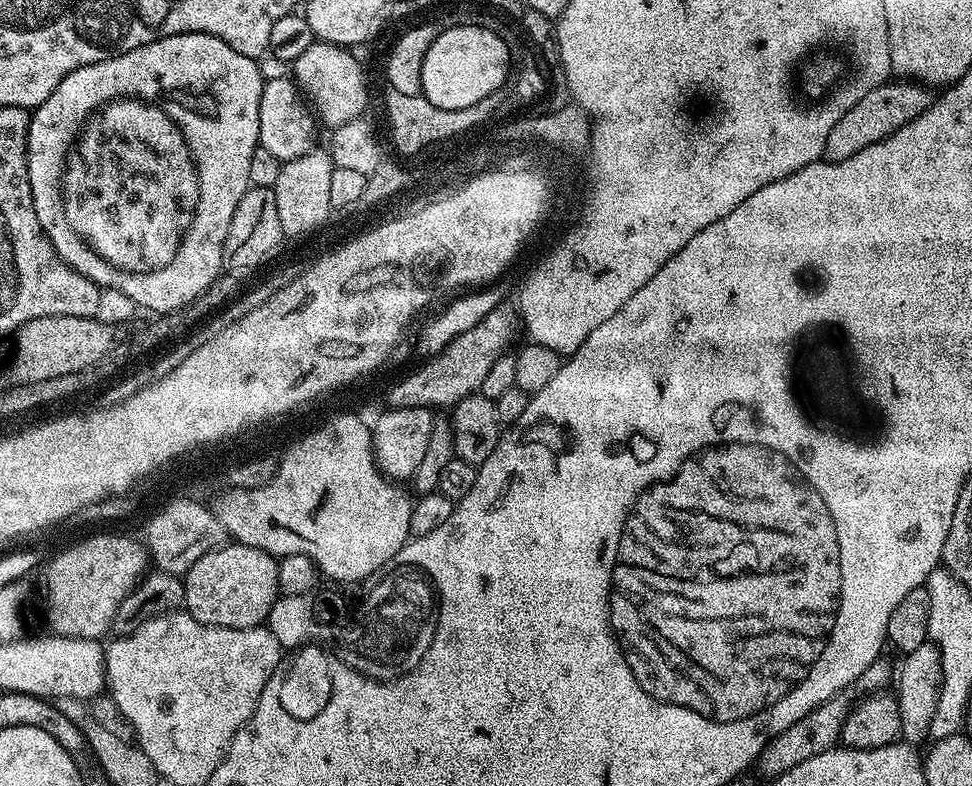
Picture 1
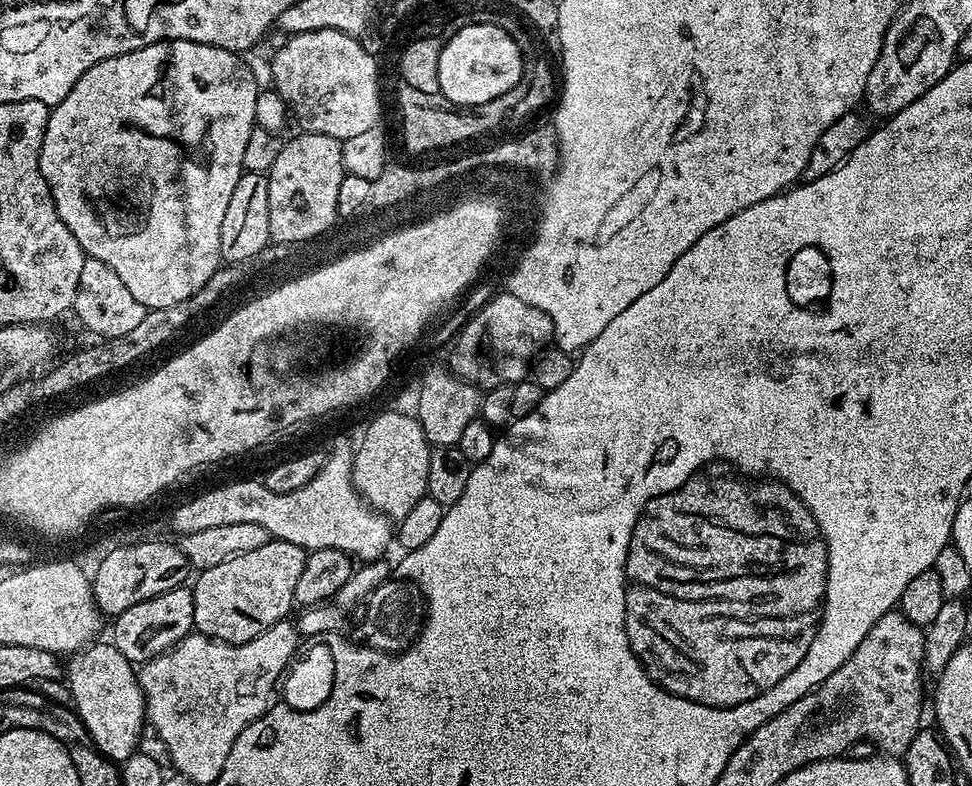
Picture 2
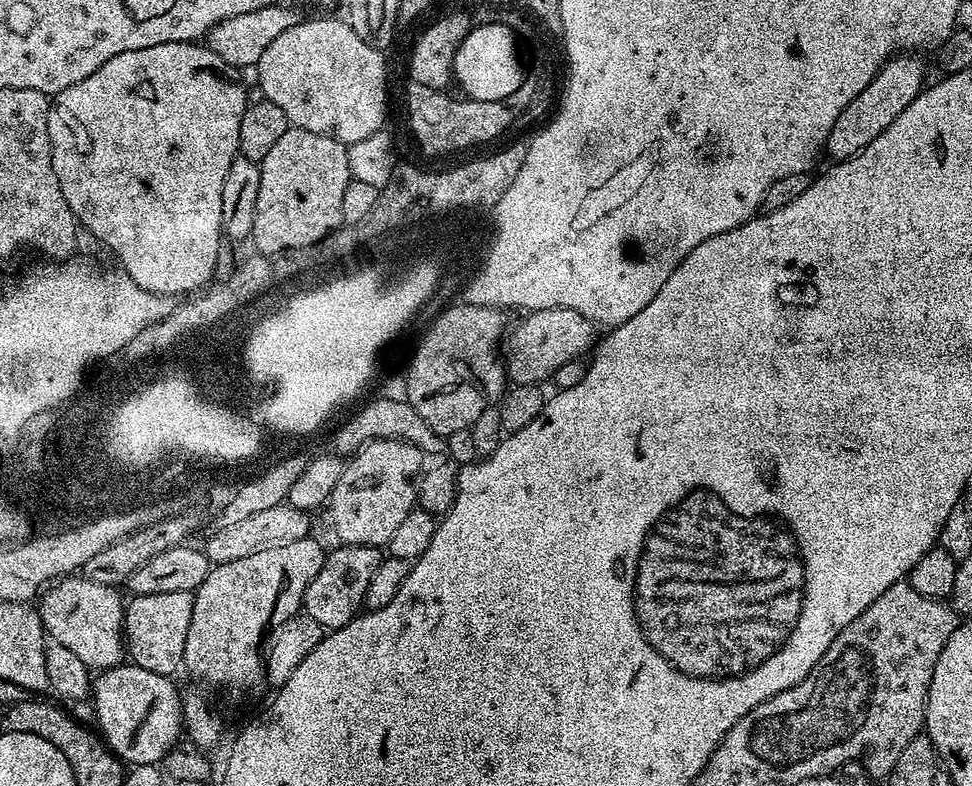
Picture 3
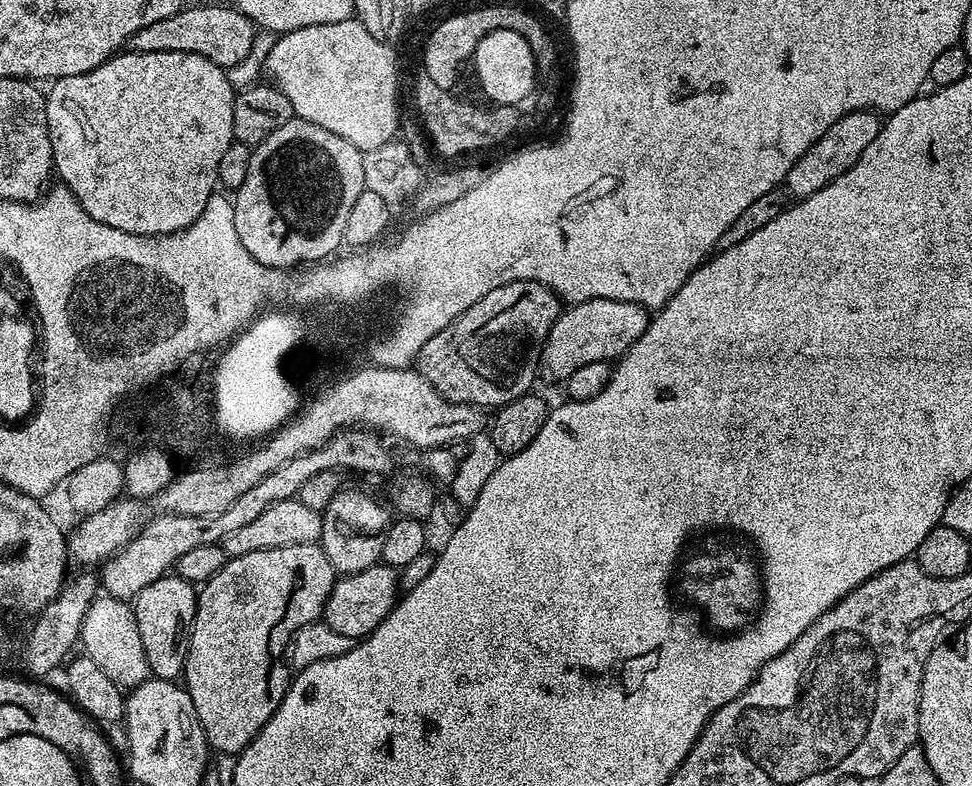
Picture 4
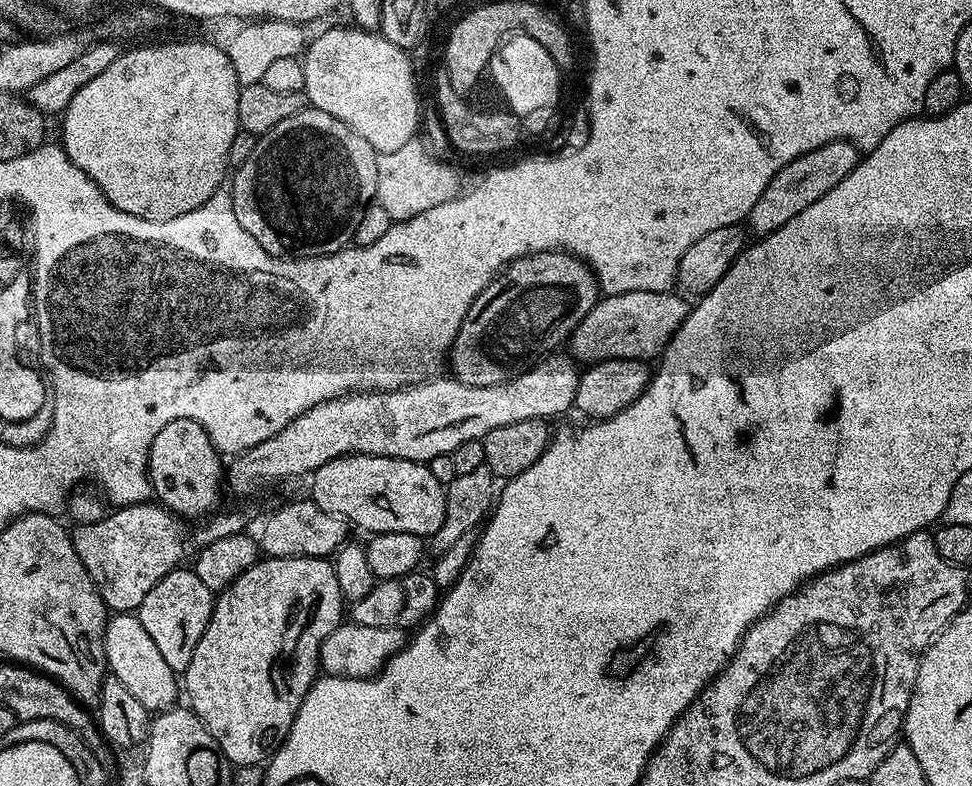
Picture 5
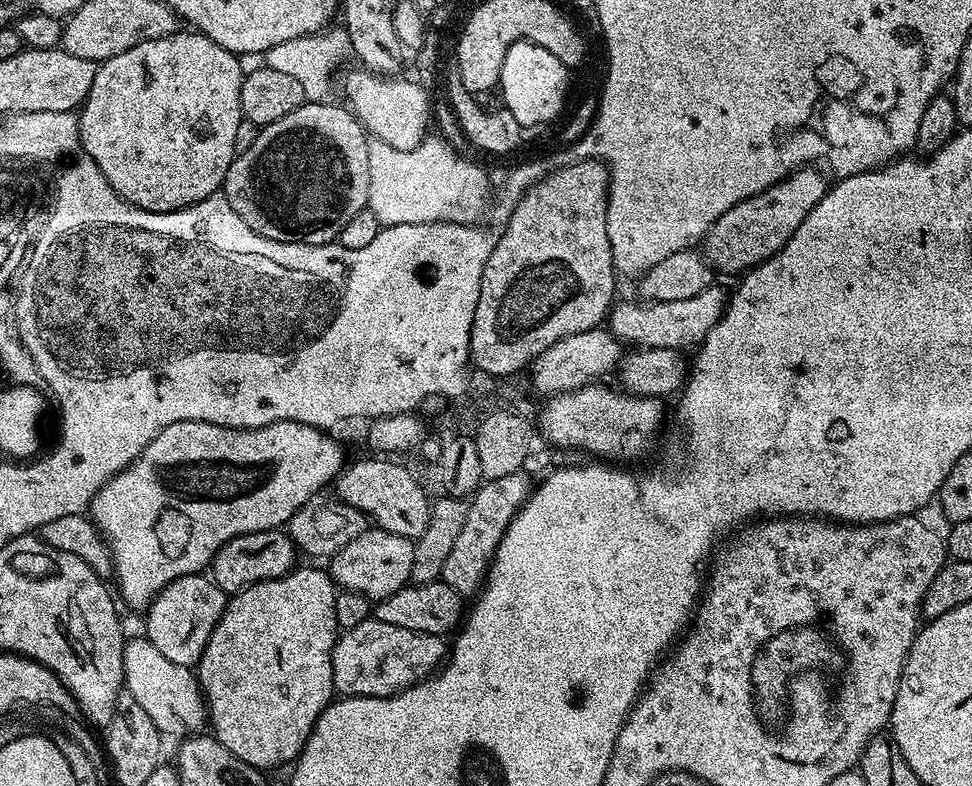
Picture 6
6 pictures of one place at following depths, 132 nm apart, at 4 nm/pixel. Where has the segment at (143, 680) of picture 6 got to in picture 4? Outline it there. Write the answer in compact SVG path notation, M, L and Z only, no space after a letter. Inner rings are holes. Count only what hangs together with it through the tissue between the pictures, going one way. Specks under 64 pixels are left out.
M107 594L93 600L80 627L79 643L83 655L90 657L94 666L98 666L98 670L102 670L102 674L106 674L106 678L114 681L121 690L137 688L143 680L149 679L142 634L138 634L136 613L131 603L115 600Z

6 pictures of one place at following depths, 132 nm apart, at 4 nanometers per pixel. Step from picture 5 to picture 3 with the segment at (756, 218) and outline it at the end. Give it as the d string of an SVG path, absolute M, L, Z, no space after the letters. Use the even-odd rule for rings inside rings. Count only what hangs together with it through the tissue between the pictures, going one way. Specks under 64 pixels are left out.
M919 55L893 56L880 68L870 86L866 86L866 90L862 90L862 94L858 94L858 98L854 98L854 102L850 102L842 114L838 114L838 122L834 122L834 130L830 130L826 145L827 155L829 152L833 161L848 160L854 154L866 150L866 146L870 146L870 142L874 142L874 138L878 138L878 134L882 134L882 130L886 130L886 126L890 126L890 122L894 122L894 118L898 118L898 114L902 114L902 110L906 110L914 98L918 98L926 79L924 64L916 56Z

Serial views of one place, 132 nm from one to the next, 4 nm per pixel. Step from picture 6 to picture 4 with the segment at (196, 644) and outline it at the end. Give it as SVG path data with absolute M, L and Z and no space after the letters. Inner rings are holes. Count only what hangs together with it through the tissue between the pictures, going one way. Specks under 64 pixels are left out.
M165 574L146 590L136 595L134 611L138 622L138 634L142 634L142 650L146 654L148 671L157 680L179 681L184 671L188 639L196 617L197 589L181 576Z

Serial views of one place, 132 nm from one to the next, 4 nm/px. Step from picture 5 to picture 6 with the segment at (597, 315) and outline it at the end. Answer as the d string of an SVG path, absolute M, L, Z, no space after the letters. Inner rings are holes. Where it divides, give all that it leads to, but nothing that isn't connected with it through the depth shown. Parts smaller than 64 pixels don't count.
M719 286L702 290L694 298L681 298L679 302L635 302L636 304L613 303L606 317L606 327L621 344L641 348L675 348L685 350L699 345L704 335L722 318L726 292Z

